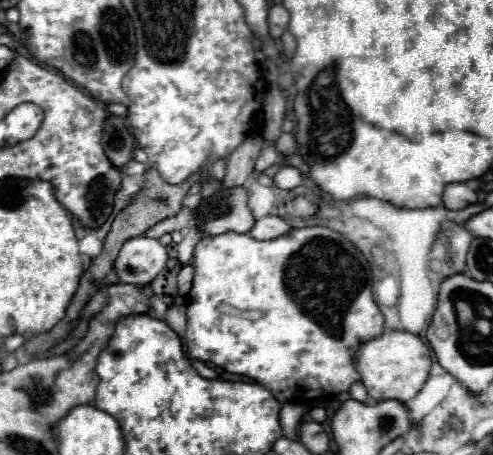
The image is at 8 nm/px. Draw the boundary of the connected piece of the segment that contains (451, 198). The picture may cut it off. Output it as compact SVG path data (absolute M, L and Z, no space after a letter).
M449 184L443 194L443 206L447 210L461 210L469 204L477 202L477 192L471 190L467 184Z

